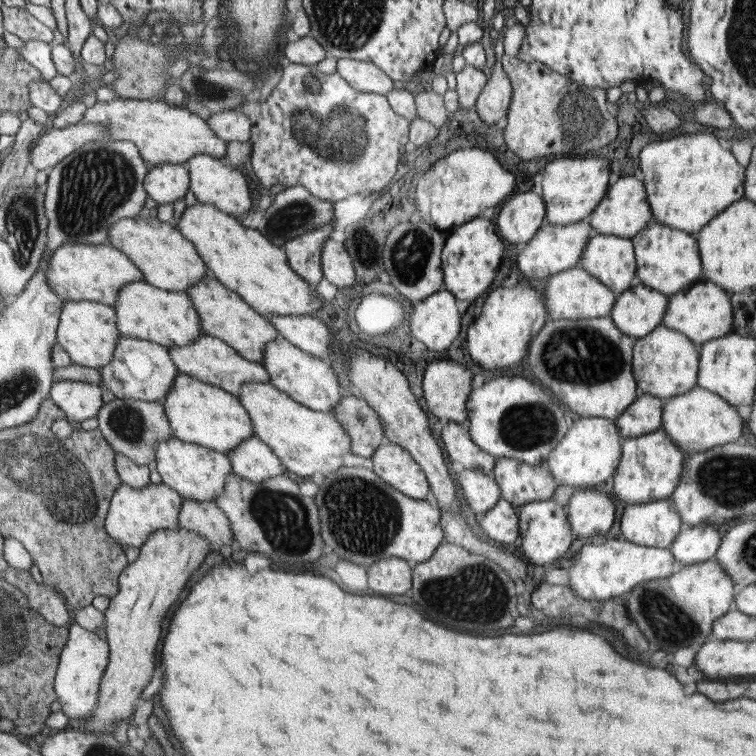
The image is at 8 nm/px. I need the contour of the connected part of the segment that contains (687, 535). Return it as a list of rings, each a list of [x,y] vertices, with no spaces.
[[[700,524],[682,528],[677,538],[670,545],[673,557],[679,566],[705,562],[717,554],[722,537],[716,525]]]

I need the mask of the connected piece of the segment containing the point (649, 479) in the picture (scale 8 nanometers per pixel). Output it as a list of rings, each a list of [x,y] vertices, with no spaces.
[[[663,429],[650,435],[626,439],[622,444],[622,460],[613,476],[612,492],[632,505],[668,499],[681,482],[686,457]]]

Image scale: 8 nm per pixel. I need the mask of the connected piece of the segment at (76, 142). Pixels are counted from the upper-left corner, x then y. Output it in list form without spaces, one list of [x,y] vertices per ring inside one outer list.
[[[81,122],[50,130],[32,144],[31,163],[36,170],[49,171],[60,165],[77,148],[92,141],[106,139],[108,133],[103,124]]]

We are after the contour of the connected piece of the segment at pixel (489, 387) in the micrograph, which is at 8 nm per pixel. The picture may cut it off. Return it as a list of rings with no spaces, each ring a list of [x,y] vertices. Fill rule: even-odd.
[[[502,376],[482,384],[469,396],[468,407],[470,436],[497,459],[509,457],[534,466],[545,465],[568,426],[562,408],[538,382],[528,382],[520,376]]]

